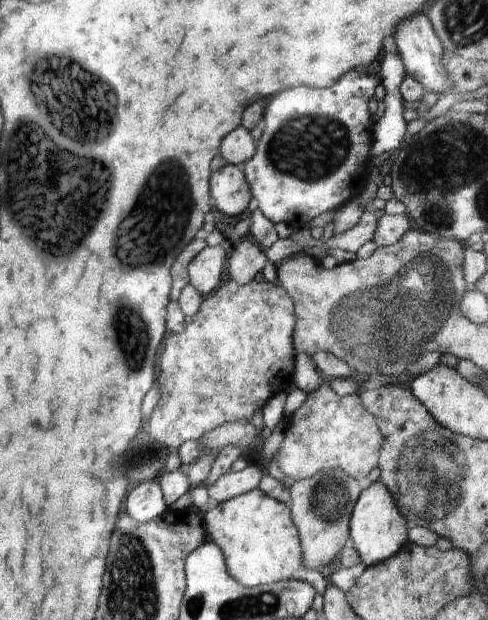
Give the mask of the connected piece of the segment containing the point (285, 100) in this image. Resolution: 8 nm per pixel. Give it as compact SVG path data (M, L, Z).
M354 69L354 71L348 71L344 77L340 77L336 81L336 85L328 87L328 89L316 89L316 87L292 87L292 89L286 89L282 93L278 93L266 107L264 111L264 123L266 123L266 129L260 137L260 141L256 146L256 152L251 159L245 162L242 166L243 173L246 177L246 182L250 187L251 195L253 199L258 201L259 211L274 224L284 223L290 226L294 231L300 230L304 227L309 227L310 221L315 217L326 213L327 211L336 210L340 208L345 202L351 201L359 197L363 190L366 188L366 184L370 180L370 172L376 164L372 156L370 156L370 145L373 137L373 123L374 118L371 116L368 101L374 96L376 87L381 83L378 75L366 75L363 70Z

